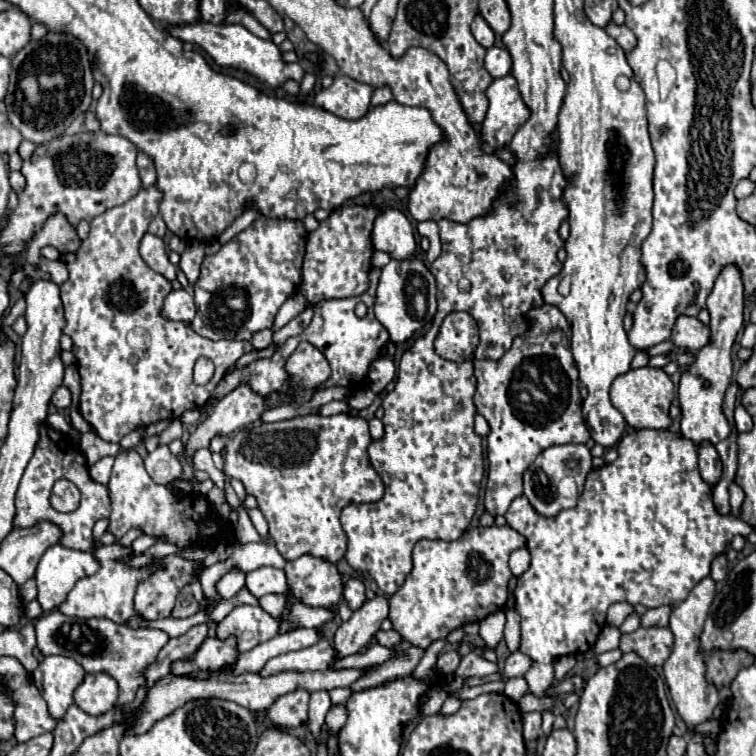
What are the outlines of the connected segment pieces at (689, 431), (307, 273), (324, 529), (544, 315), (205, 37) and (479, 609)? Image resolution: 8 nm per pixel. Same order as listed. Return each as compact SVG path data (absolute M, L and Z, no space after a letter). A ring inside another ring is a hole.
M726 266L720 272L714 290L708 296L706 308L710 312L708 326L712 330L712 338L708 346L702 346L696 352L694 362L682 370L680 386L678 386L678 400L682 408L682 436L690 438L696 446L700 446L704 440L718 444L720 440L728 438L732 430L728 418L724 418L722 404L724 404L724 390L732 382L730 350L738 330L742 328L742 310L744 310L744 286L736 266Z
M364 206L338 208L332 212L328 220L320 222L316 232L310 232L302 266L302 288L300 288L306 300L318 304L330 298L360 296L368 288L370 256L374 252L370 234L378 212L380 212L378 208L364 208Z
M306 414L306 416L296 416L296 418L290 418L290 420L280 420L280 422L274 422L274 424L260 424L260 426L254 426L250 430L238 430L234 432L228 442L226 442L226 456L224 456L224 472L232 478L238 478L246 492L252 494L256 500L258 500L258 508L262 510L268 526L270 526L270 538L274 540L274 546L278 548L278 552L286 558L286 560L296 560L298 556L302 554L312 554L312 556L318 556L318 558L328 558L332 562L338 562L340 558L344 558L346 554L346 534L340 526L340 512L344 506L348 504L364 504L364 502L378 502L382 496L384 496L384 482L382 478L376 474L376 470L372 468L370 460L368 460L368 446L370 446L372 438L370 438L370 432L368 432L368 422L360 416L352 416L352 414L336 414L336 416L320 416L320 414Z
M548 304L532 310L530 318L534 318L534 326L526 336L514 338L512 348L500 360L474 362L478 380L474 404L490 424L490 434L486 438L488 488L484 504L492 516L506 514L510 502L522 496L522 474L544 448L556 444L586 444L590 440L588 426L582 418L580 382L570 352L570 340L564 338L562 330L548 330L552 314L560 314L556 310L558 308ZM542 334L548 336L542 338Z
M222 9L218 11L203 25L188 24L188 26L170 26L170 34L182 42L192 42L192 44L200 44L218 66L228 66L228 68L236 68L236 70L244 70L250 72L252 76L256 76L262 84L266 84L268 88L278 88L282 86L286 80L296 80L302 82L304 70L300 68L300 64L296 62L284 62L282 60L282 52L280 48L272 42L272 40L262 40L258 36L254 36L252 32L248 32L244 26L240 24L230 24L224 26L220 24L224 20L226 12Z
M510 526L470 528L458 540L452 540L452 542L420 540L412 552L412 560L414 560L412 572L408 574L400 590L390 598L392 628L410 644L426 650L434 640L444 638L448 632L468 622L480 622L488 614L502 610L508 598L508 582L512 578L512 572L508 568L508 556L512 550L518 550L524 546L526 546L526 538L518 534L516 530L512 530Z

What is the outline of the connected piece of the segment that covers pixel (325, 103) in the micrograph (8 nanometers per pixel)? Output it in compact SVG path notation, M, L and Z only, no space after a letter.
M336 76L332 86L320 90L314 102L340 118L358 120L370 110L372 88L368 84L356 82L350 76Z

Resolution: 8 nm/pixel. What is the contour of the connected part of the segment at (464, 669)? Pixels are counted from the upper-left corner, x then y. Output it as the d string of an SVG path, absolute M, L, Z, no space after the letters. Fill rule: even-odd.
M476 646L470 654L466 654L456 670L458 676L464 676L464 678L470 678L470 676L490 676L490 674L496 674L498 672L498 664L494 662L488 662L482 658L482 648Z

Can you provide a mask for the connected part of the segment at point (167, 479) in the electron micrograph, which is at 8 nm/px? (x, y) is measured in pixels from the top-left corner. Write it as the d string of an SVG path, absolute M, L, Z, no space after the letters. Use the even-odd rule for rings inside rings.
M158 446L148 458L144 460L148 474L156 474L158 484L170 484L180 478L182 466L180 462L170 454L168 446Z

